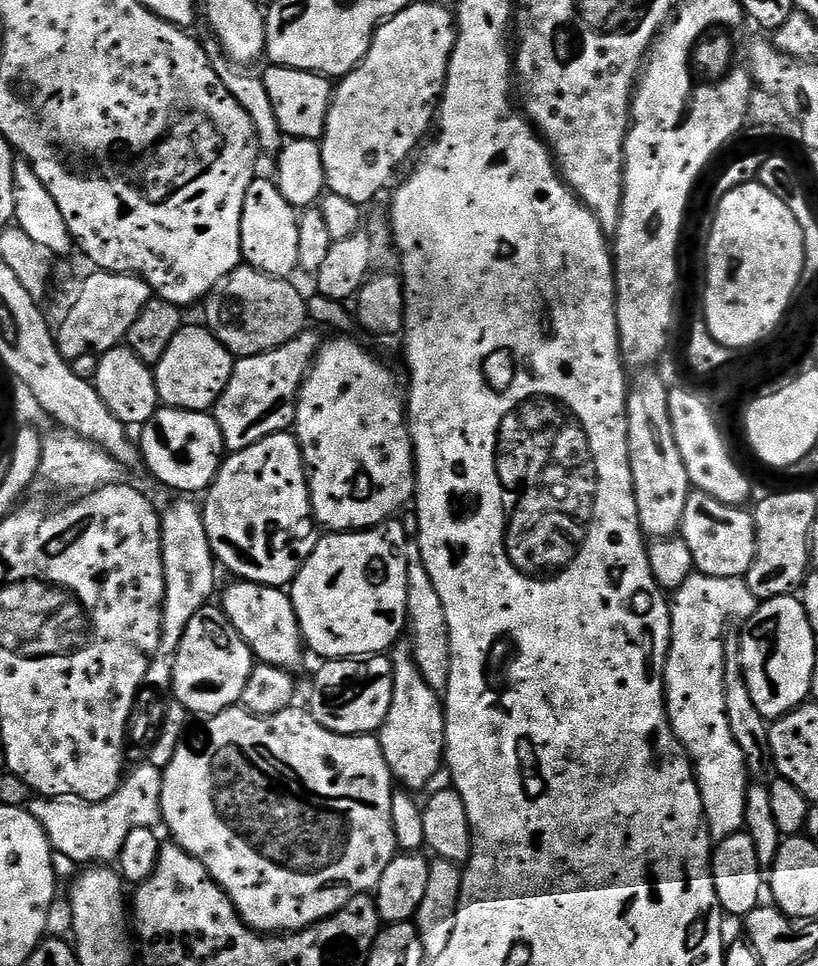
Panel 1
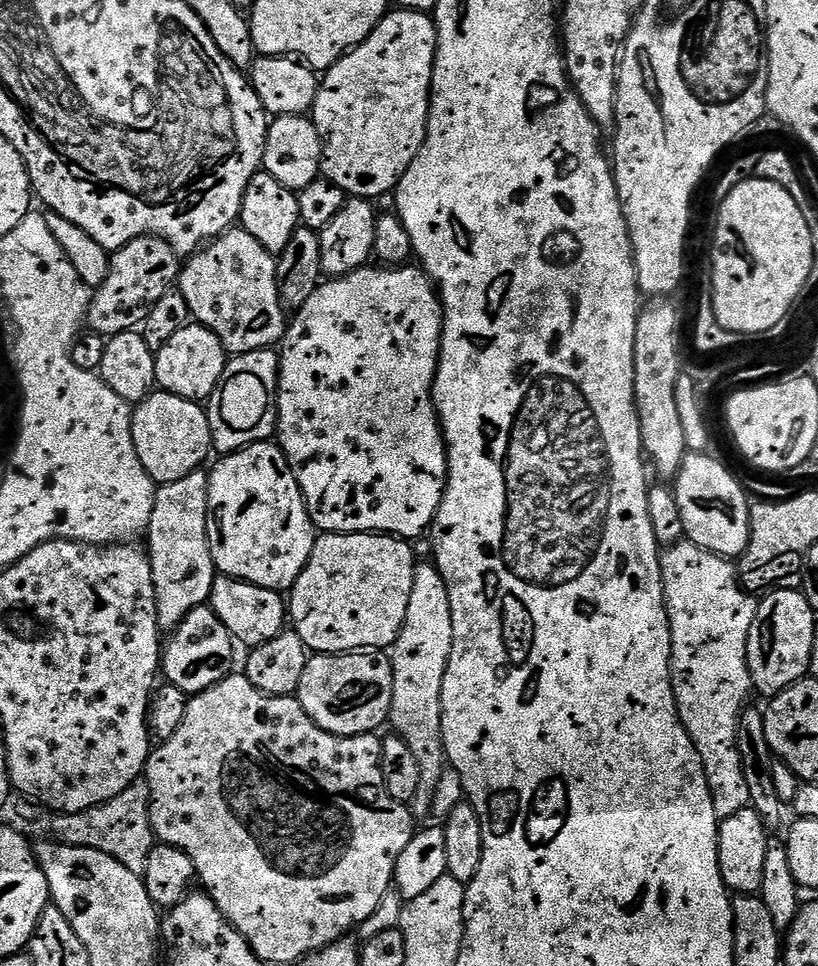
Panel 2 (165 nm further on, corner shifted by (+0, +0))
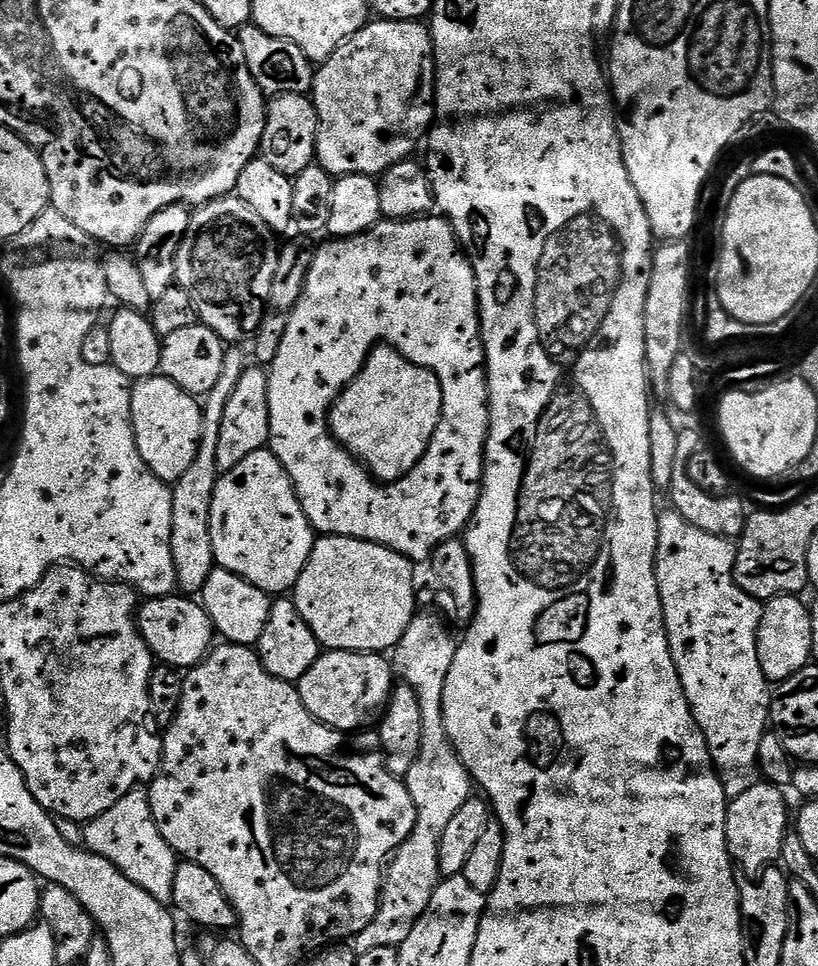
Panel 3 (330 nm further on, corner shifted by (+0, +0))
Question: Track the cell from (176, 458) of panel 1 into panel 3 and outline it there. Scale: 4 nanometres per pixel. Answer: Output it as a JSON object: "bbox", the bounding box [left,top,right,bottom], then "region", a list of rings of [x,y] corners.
{"bbox":[132,374,202,482],"region":[[[163,374],[148,376],[132,386],[132,429],[136,445],[150,470],[159,480],[175,482],[190,470],[190,462],[198,454],[202,438],[202,404],[189,392],[184,392]]]}

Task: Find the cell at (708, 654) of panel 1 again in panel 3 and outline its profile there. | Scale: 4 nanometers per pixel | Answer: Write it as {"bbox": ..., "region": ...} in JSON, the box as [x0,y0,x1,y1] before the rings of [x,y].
{"bbox":[656,510,773,801],"region":[[[675,510],[667,511],[659,513],[656,577],[668,645],[686,702],[706,738],[708,753],[722,782],[722,790],[731,801],[738,798],[738,794],[746,794],[750,786],[758,783],[758,746],[770,728],[773,693],[770,681],[762,674],[762,666],[758,662],[758,626],[764,604],[736,585],[736,544],[733,541],[706,534],[706,530],[690,526],[682,514]]]}

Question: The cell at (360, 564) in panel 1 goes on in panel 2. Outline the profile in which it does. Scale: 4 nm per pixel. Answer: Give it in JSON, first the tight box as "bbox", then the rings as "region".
{"bbox":[286,532,417,654],"region":[[[358,532],[352,535],[320,534],[316,537],[316,545],[302,570],[302,574],[290,589],[290,595],[286,600],[286,612],[290,617],[291,627],[302,638],[302,642],[309,650],[316,654],[356,654],[361,650],[388,650],[398,638],[398,634],[404,625],[406,610],[410,602],[410,594],[414,586],[414,574],[416,573],[417,557],[412,557],[411,543],[397,538],[395,535],[369,534]]]}

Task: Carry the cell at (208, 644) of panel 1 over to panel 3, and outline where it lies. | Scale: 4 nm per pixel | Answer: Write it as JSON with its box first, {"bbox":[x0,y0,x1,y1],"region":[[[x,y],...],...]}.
{"bbox":[136,594,214,670],"region":[[[184,594],[148,598],[139,605],[136,613],[136,626],[140,637],[152,651],[153,657],[161,665],[177,670],[196,667],[214,647],[214,629],[203,603],[194,601]]]}

